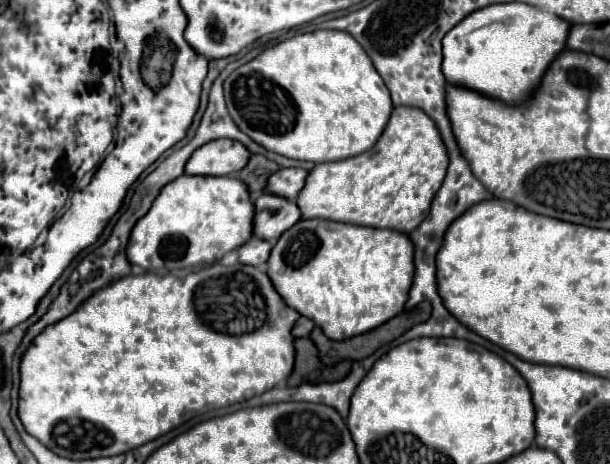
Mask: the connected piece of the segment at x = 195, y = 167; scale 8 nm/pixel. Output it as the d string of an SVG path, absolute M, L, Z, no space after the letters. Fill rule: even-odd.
M219 139L199 147L185 167L189 175L229 175L249 163L247 147L233 139Z

